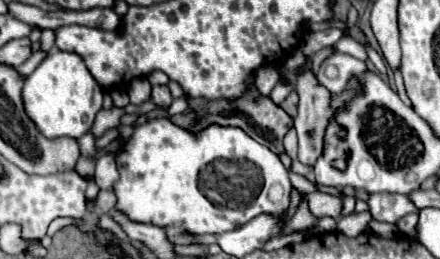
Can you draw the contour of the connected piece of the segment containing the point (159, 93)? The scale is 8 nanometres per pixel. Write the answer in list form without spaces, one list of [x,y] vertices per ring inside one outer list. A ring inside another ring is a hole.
[[[154,85],[150,99],[152,99],[158,107],[162,107],[162,109],[166,109],[166,107],[172,103],[172,97],[170,97],[170,91],[168,91],[166,85]]]

